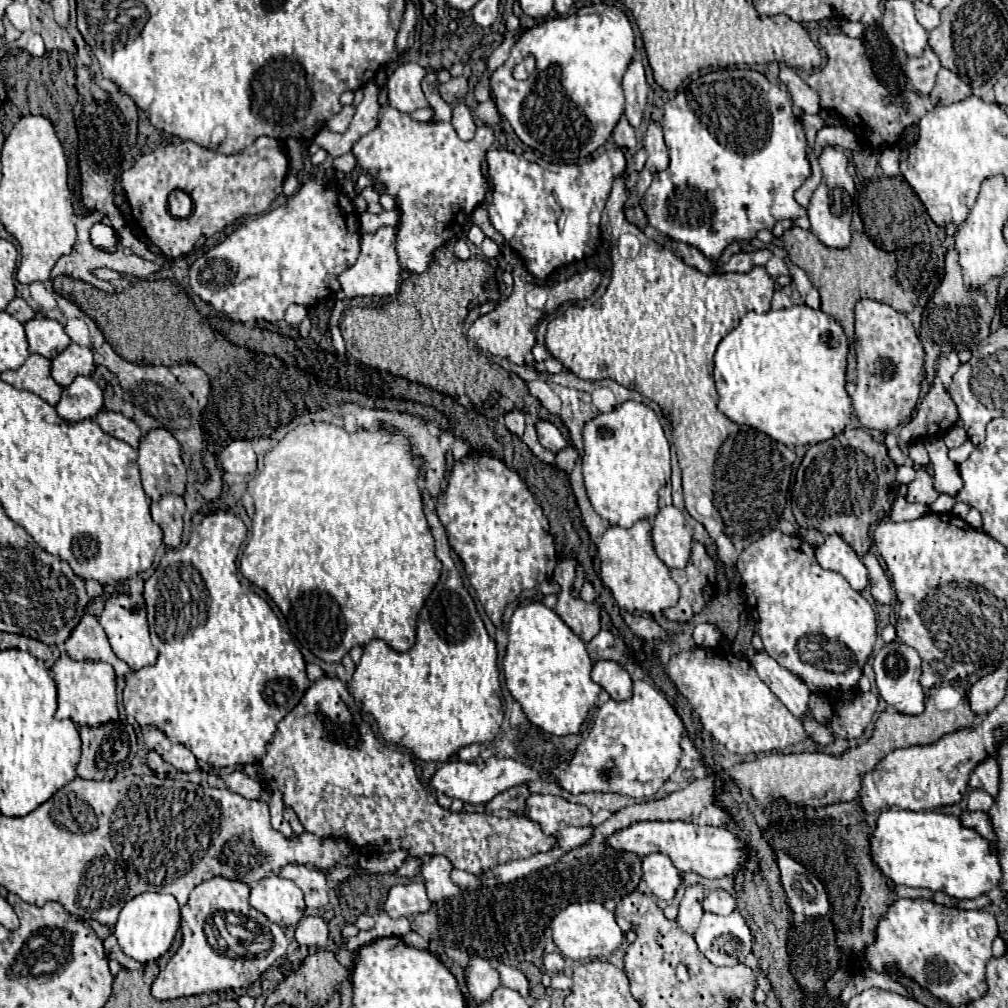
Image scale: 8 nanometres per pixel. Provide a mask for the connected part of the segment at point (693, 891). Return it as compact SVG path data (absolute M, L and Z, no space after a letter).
M702 884L686 886L686 896L680 902L680 912L678 912L676 920L688 934L694 934L694 930L698 928L698 920L702 918L704 892L706 892L706 888Z

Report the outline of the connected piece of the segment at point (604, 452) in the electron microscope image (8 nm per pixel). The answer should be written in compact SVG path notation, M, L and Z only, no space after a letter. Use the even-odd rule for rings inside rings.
M626 400L614 410L588 420L582 436L582 474L592 508L610 524L622 528L656 516L658 490L670 480L670 446L654 410L642 402ZM602 430L610 430L610 434Z

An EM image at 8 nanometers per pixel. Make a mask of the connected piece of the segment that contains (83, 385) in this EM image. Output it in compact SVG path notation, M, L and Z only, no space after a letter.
M76 376L70 386L64 388L56 412L68 422L94 420L96 414L104 408L104 394L100 386L86 376Z

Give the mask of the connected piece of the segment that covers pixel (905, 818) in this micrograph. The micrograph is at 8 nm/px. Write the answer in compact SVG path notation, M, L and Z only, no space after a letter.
M884 810L878 816L876 830L870 838L870 858L896 886L926 888L954 898L978 898L992 890L1002 878L1000 862L990 854L990 846L982 836L970 828L962 828L956 816L930 810Z

